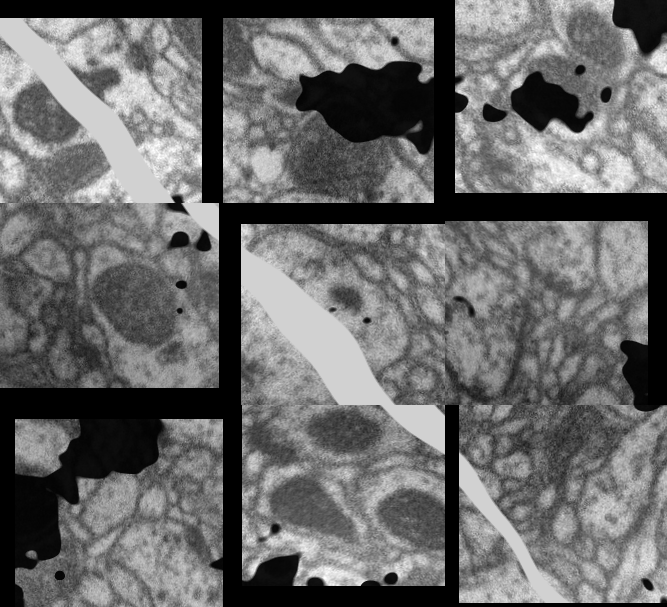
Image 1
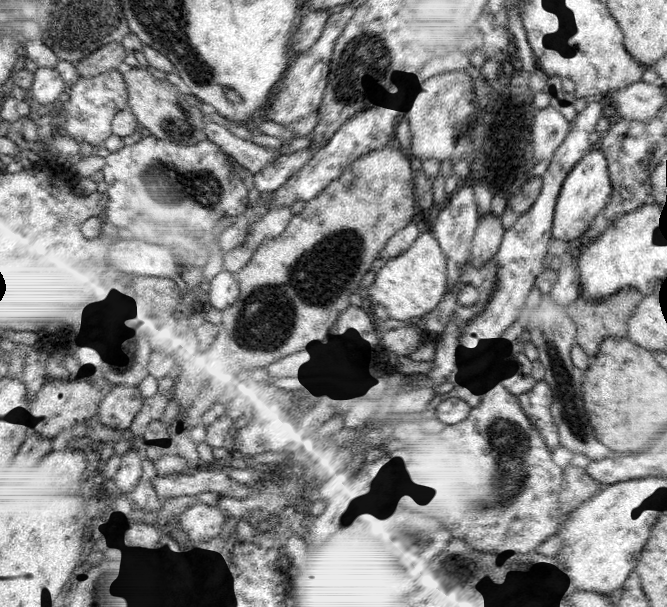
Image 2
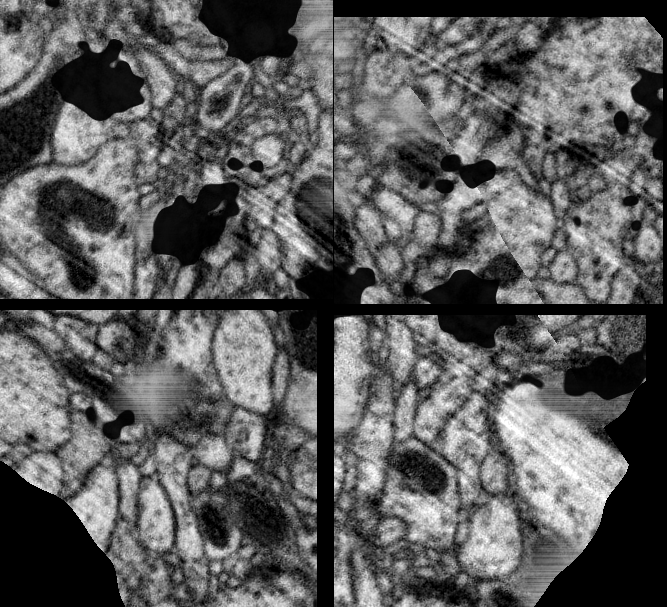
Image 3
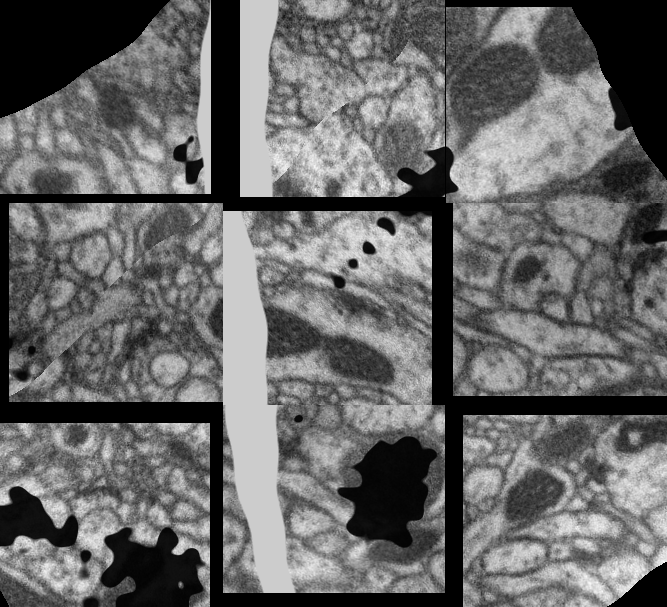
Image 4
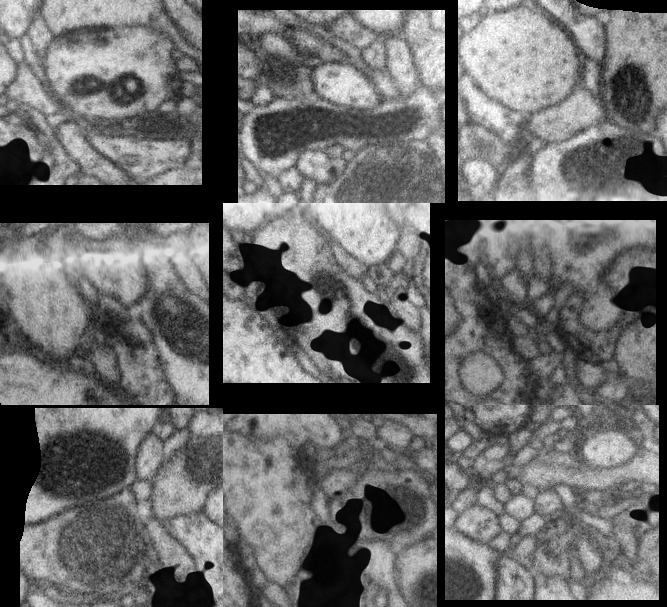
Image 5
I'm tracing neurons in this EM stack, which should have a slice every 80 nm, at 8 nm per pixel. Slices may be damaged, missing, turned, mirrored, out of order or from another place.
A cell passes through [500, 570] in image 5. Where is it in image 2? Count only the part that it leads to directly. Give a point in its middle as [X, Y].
[32, 450]

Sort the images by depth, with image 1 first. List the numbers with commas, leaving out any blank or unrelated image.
1, 5, 4, 3, 2

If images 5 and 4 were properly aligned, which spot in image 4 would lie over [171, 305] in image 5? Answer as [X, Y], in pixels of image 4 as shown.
[492, 269]

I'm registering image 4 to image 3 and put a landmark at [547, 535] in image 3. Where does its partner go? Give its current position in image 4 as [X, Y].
[592, 180]

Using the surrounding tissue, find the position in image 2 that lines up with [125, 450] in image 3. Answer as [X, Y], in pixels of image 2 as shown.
[562, 282]

